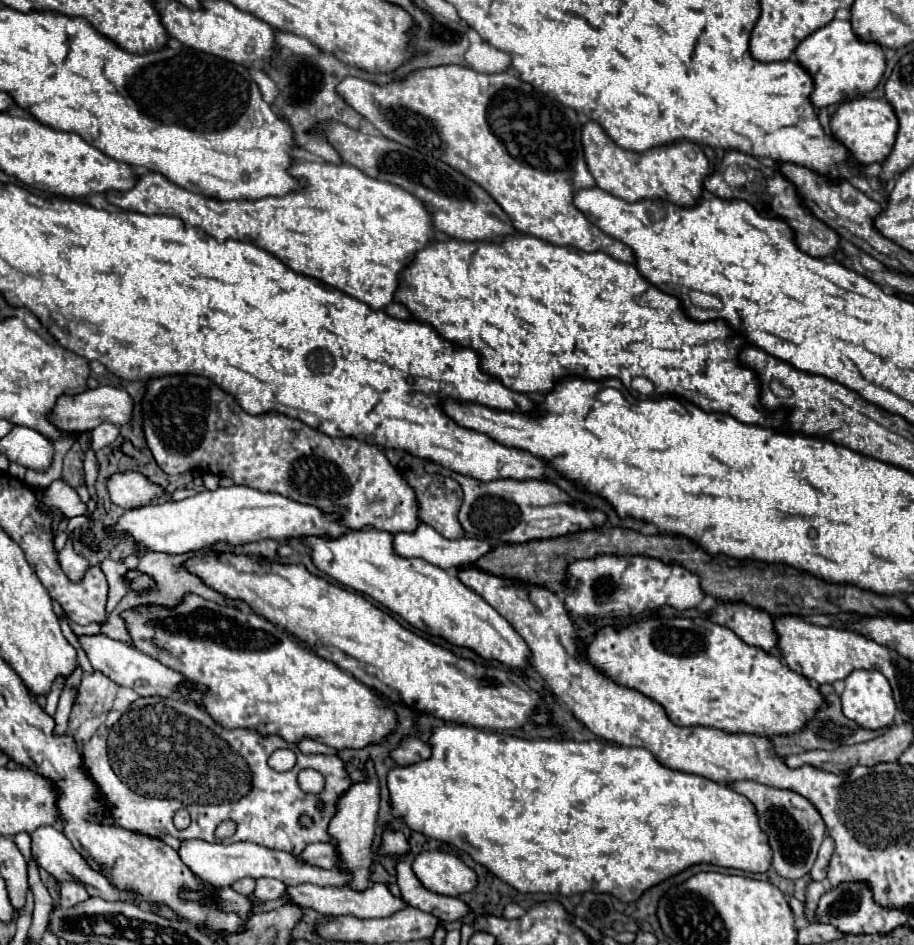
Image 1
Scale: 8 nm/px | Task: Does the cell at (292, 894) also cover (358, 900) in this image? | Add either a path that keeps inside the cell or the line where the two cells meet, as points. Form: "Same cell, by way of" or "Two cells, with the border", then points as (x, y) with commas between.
Same cell, by way of (314, 898), (356, 898)

